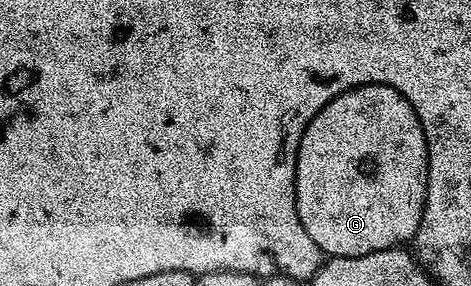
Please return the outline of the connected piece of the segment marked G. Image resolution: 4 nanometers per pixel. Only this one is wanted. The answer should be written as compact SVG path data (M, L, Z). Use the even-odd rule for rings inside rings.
M365 84L352 88L342 95L326 103L308 122L304 134L300 138L300 146L296 154L296 210L300 214L300 222L304 230L308 230L308 238L316 242L316 246L327 257L360 258L364 254L376 254L376 250L401 248L409 245L418 232L418 227L426 205L428 190L428 146L424 138L424 130L420 126L420 118L412 108L411 103L399 91L393 90L387 84ZM366 163L370 163L371 172L366 172Z

